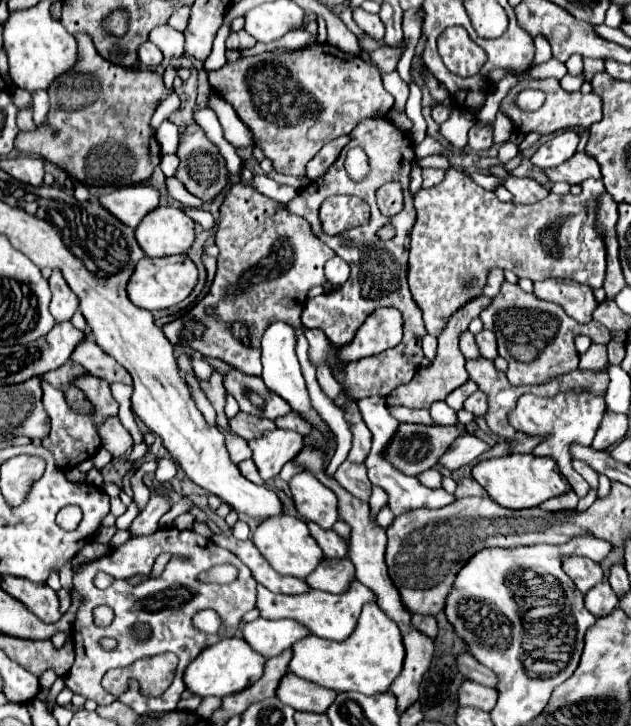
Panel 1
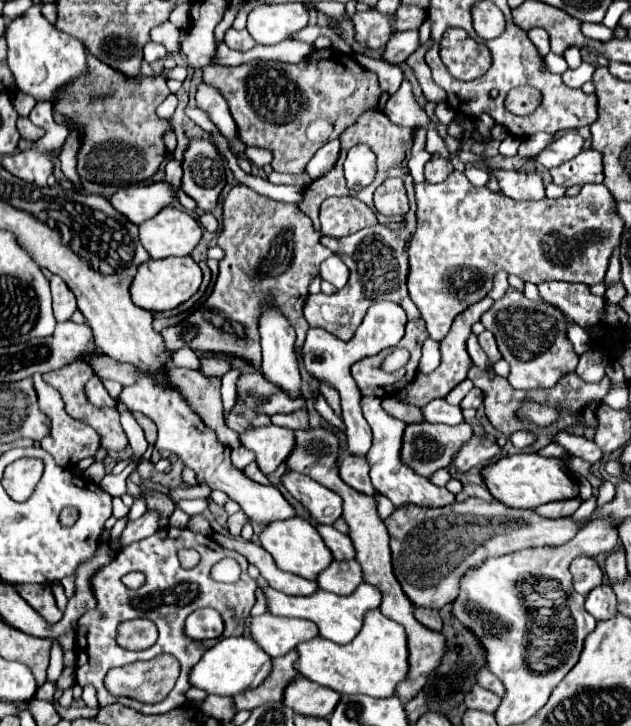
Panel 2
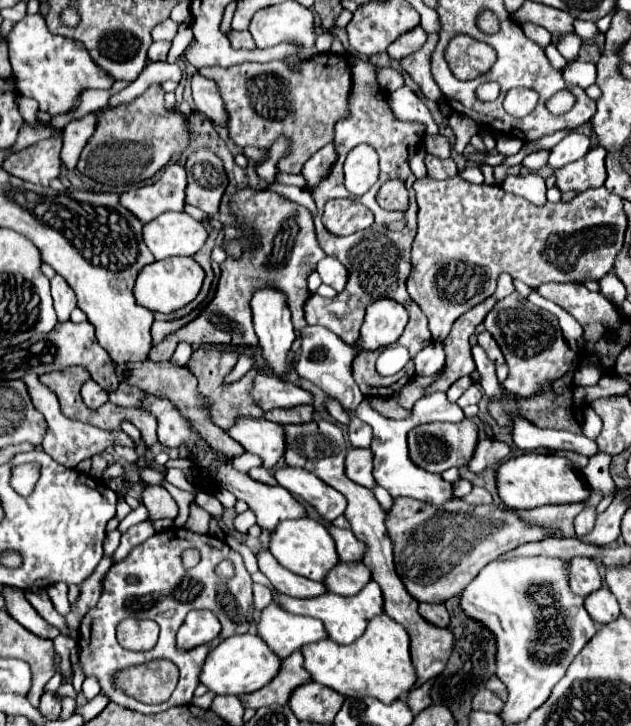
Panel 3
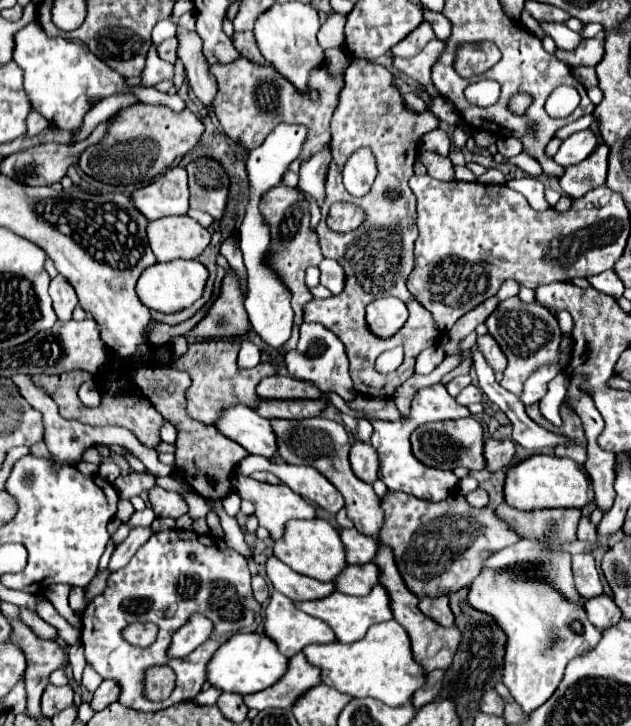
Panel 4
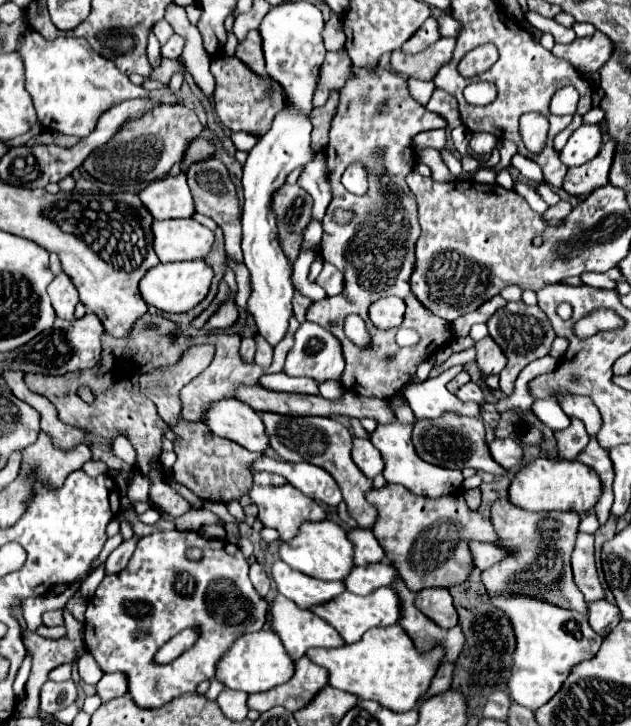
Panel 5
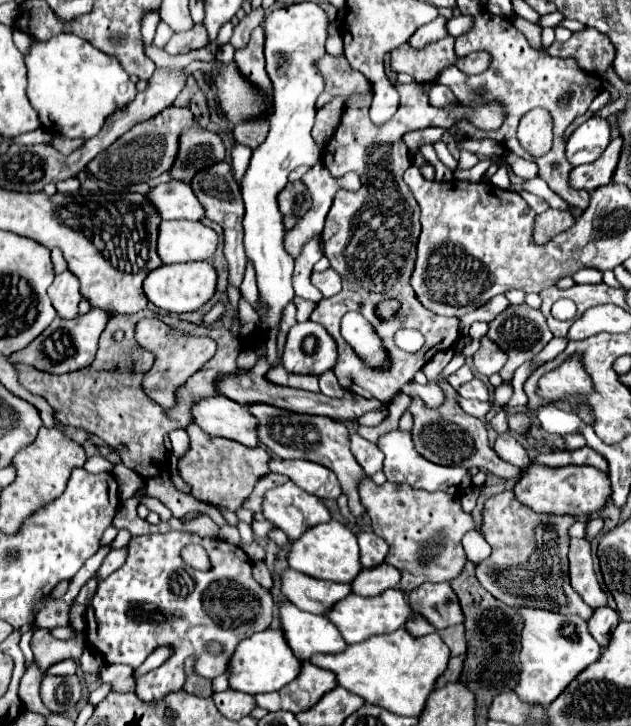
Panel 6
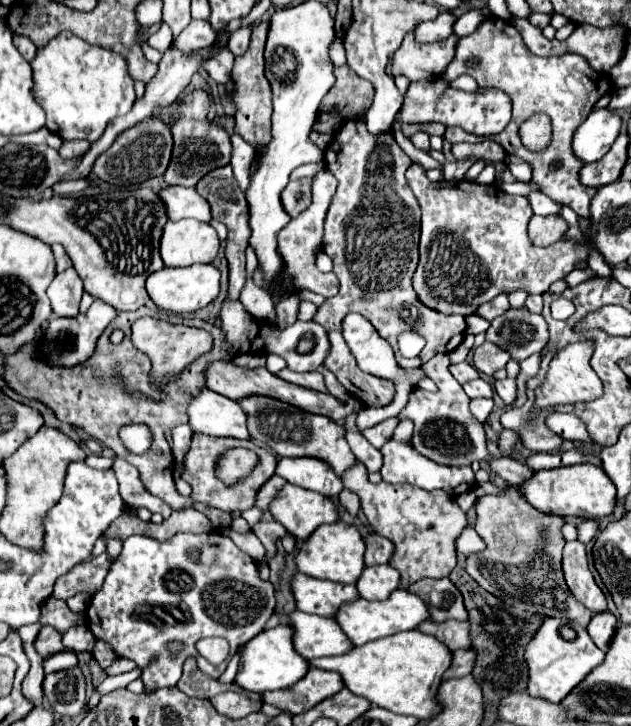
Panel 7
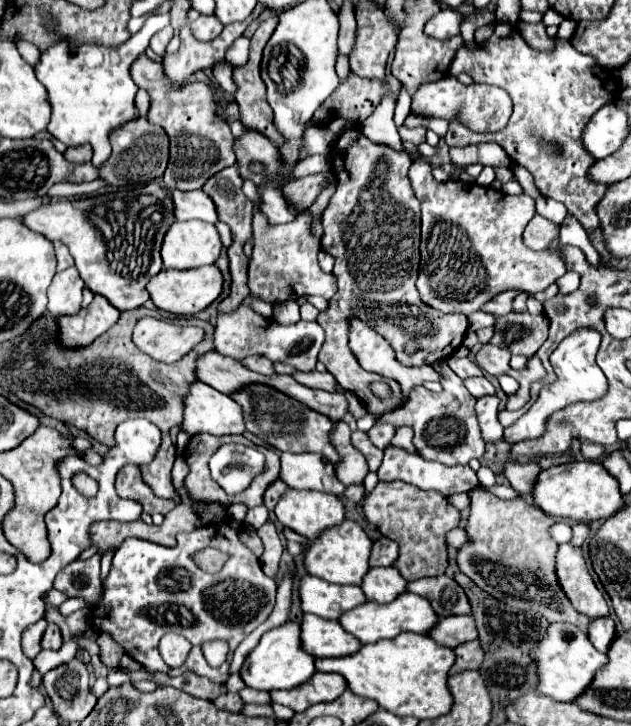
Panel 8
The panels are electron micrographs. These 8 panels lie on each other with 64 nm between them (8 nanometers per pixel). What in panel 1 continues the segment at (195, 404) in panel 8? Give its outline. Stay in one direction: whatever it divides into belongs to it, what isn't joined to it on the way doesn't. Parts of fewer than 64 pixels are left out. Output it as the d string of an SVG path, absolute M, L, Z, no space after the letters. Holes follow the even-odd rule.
M268 430L260 438L248 442L252 448L254 464L264 480L274 478L286 462L290 462L298 450L302 450L302 436L292 430Z

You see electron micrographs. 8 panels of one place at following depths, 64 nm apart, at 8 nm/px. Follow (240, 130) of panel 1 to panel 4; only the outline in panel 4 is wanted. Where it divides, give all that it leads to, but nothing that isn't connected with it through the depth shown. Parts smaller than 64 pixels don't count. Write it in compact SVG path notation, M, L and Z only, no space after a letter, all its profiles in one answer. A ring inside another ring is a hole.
M176 22L176 28L178 28L178 32L176 32L178 40L184 34L186 34L186 40L196 38L196 44L192 44L192 46L190 46L190 42L180 42L178 56L186 68L186 76L188 76L188 82L190 82L196 98L202 100L206 106L212 106L212 98L216 96L216 78L210 74L210 70L208 70L210 66L202 54L202 40L196 32L188 32L178 22Z

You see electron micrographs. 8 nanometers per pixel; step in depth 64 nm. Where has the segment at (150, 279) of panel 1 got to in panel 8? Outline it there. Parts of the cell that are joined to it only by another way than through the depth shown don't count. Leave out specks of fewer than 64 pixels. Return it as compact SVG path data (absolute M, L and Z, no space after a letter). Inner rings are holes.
M200 266L196 270L160 270L160 274L156 274L152 282L148 282L148 292L152 296L152 302L164 312L178 316L196 316L222 294L222 286L224 278L216 266Z

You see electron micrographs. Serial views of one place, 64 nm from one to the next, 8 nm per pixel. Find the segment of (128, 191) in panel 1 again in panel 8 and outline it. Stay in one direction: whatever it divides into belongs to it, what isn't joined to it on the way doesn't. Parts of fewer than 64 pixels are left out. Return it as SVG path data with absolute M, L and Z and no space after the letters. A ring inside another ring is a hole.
M194 190L194 192L174 192L174 202L176 202L176 218L178 220L204 220L204 222L218 222L216 214L216 204L214 200L204 192L204 190Z

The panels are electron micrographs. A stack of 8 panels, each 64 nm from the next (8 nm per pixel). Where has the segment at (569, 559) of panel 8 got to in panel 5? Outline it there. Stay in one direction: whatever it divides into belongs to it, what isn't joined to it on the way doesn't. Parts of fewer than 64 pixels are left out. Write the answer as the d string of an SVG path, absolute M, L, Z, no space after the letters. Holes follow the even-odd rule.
M578 534L574 552L572 552L572 572L578 590L584 594L586 602L596 602L604 598L604 590L598 580L596 564L594 564L594 536Z

